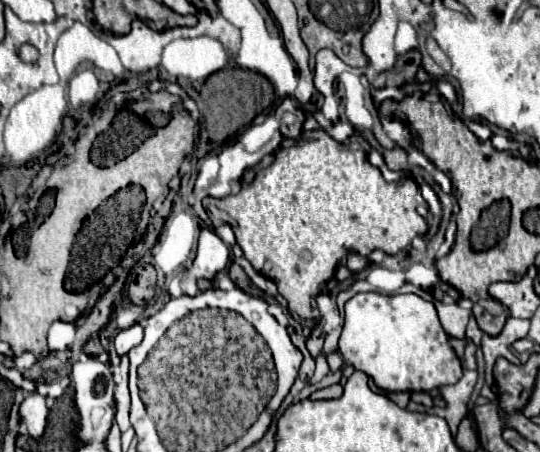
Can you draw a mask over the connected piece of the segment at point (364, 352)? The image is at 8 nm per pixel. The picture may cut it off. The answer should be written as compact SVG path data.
M355 294L345 304L345 324L339 338L343 362L373 378L383 392L431 392L455 384L463 366L451 348L433 302L417 294Z

